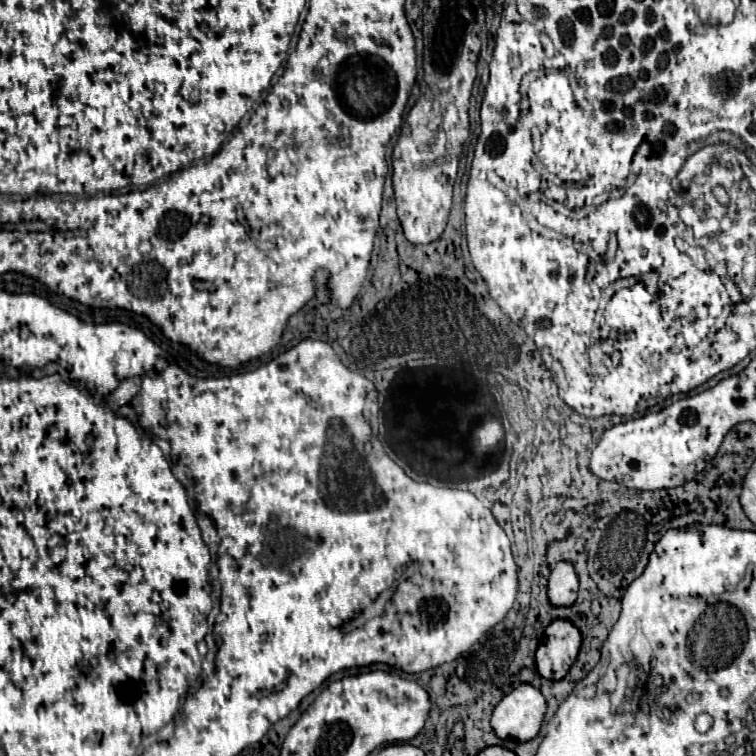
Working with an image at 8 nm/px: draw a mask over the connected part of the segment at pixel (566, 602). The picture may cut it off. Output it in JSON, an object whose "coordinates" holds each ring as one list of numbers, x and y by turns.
{"coordinates":[[561,561,555,565,555,569,551,571,549,577,549,585,547,585,547,597,549,597,549,605,553,607,571,607,577,599,577,575,571,563]]}

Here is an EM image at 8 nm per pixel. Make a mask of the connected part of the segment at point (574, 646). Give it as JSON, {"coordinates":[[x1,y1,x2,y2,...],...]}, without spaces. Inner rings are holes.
{"coordinates":[[563,619,553,621,545,629,541,647,535,653,537,671,543,679,563,679,581,647,579,629]]}

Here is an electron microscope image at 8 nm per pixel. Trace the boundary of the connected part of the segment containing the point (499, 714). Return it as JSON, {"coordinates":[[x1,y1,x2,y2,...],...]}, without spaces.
{"coordinates":[[519,685,507,693,491,715,491,727,501,739,525,743,539,733,545,717,545,699,533,685]]}

